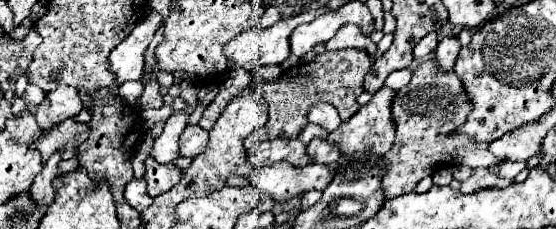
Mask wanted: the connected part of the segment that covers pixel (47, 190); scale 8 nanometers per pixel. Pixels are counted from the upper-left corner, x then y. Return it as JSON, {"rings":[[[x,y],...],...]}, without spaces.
{"rings":[[[59,153],[51,155],[51,159],[45,163],[43,171],[35,177],[35,183],[29,189],[29,195],[37,203],[37,207],[47,207],[49,203],[53,203],[55,189],[53,189],[51,181],[57,177],[57,165],[59,165],[59,161],[61,161]]]}

